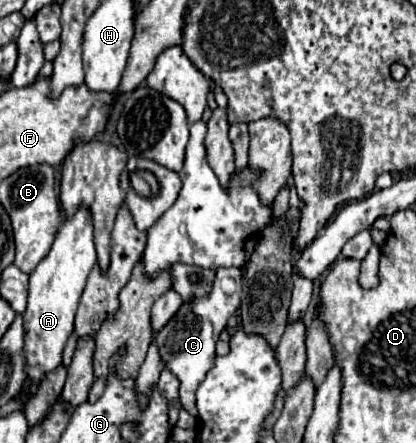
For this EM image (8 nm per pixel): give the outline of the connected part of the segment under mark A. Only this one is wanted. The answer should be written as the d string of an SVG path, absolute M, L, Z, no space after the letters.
M78 209L78 213L70 221L64 221L60 225L50 253L40 261L40 265L30 275L28 305L26 305L26 313L24 313L24 331L26 331L24 333L24 355L26 355L26 369L24 371L26 371L28 387L22 389L20 395L16 395L16 401L22 403L22 411L24 411L24 405L38 393L46 375L50 371L54 371L58 365L62 365L62 353L64 353L66 341L74 329L74 317L76 317L78 301L80 301L80 295L86 287L86 279L88 279L94 265L96 265L96 251L94 251L94 237L92 237L92 219L90 219L88 209Z

